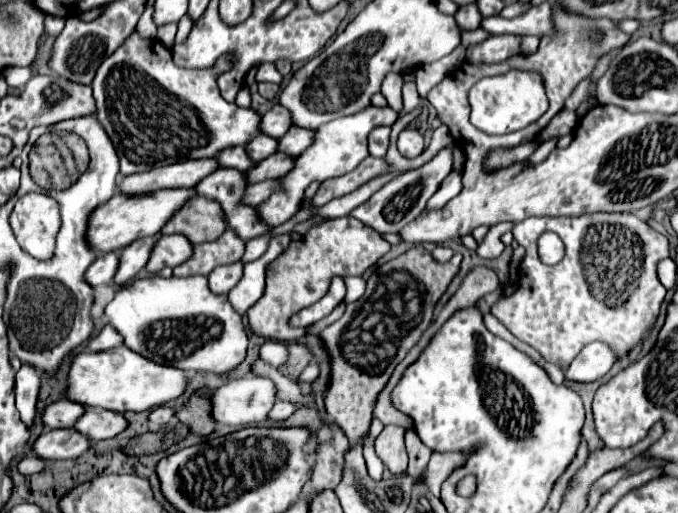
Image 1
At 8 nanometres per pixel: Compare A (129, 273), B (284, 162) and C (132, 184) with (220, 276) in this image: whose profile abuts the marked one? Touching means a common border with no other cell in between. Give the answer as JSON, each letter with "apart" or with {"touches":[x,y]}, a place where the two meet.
{"A":"apart","B":"apart","C":"apart"}

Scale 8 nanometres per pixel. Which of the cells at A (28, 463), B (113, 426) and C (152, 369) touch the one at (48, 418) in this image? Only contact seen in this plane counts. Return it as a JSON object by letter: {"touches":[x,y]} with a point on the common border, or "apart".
{"A":"apart","B":{"touches":[79,416]},"C":{"touches":[74,401]}}

